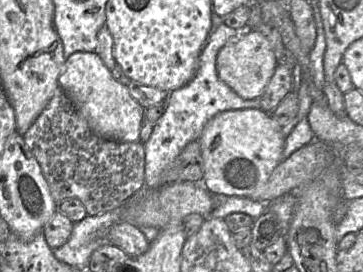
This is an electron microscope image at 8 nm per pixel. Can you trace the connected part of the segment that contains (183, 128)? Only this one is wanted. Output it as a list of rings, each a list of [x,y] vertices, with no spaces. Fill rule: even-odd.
[[[220,23],[204,47],[198,62],[198,68],[193,79],[184,87],[174,90],[167,98],[166,111],[155,123],[153,132],[145,148],[145,187],[159,187],[159,175],[182,152],[184,147],[199,139],[207,122],[216,114],[227,110],[246,108],[260,109],[258,99],[246,100],[236,94],[217,75],[216,59],[219,50],[231,39],[236,38],[240,31]]]

